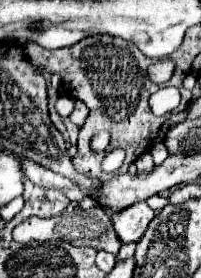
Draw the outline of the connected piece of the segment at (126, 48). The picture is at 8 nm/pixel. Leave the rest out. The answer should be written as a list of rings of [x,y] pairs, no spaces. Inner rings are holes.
[[[90,35],[72,47],[62,47],[54,51],[46,51],[38,45],[26,45],[26,55],[38,69],[48,69],[50,73],[58,73],[62,77],[62,93],[72,99],[84,101],[86,107],[90,109],[86,123],[80,127],[78,155],[72,159],[72,165],[78,173],[104,181],[104,173],[100,171],[100,161],[104,153],[94,153],[90,149],[92,135],[100,131],[110,133],[110,149],[112,147],[126,149],[126,161],[118,173],[126,173],[130,163],[134,163],[142,153],[150,151],[152,147],[150,135],[160,131],[160,127],[170,117],[170,113],[164,117],[156,117],[152,115],[152,111],[148,111],[150,109],[148,97],[156,93],[160,85],[152,83],[146,73],[154,61],[144,53],[140,53],[134,43],[110,35]],[[150,123],[154,127],[150,127]]]

